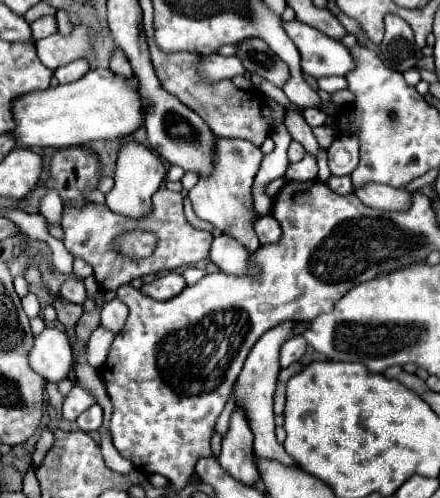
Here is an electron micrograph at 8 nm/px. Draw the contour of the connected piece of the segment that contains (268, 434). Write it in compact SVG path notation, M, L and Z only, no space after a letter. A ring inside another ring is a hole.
M281 323L281 327L273 327L273 331L267 331L259 343L253 347L253 351L249 353L243 371L239 373L237 379L237 387L235 387L235 395L237 395L237 405L245 409L251 431L255 435L255 453L257 457L263 459L277 459L279 463L285 463L289 467L297 467L297 463L287 455L285 447L281 447L275 441L275 423L273 423L273 393L275 393L275 383L277 383L277 373L279 373L279 349L281 345L287 341L289 331L295 323Z

